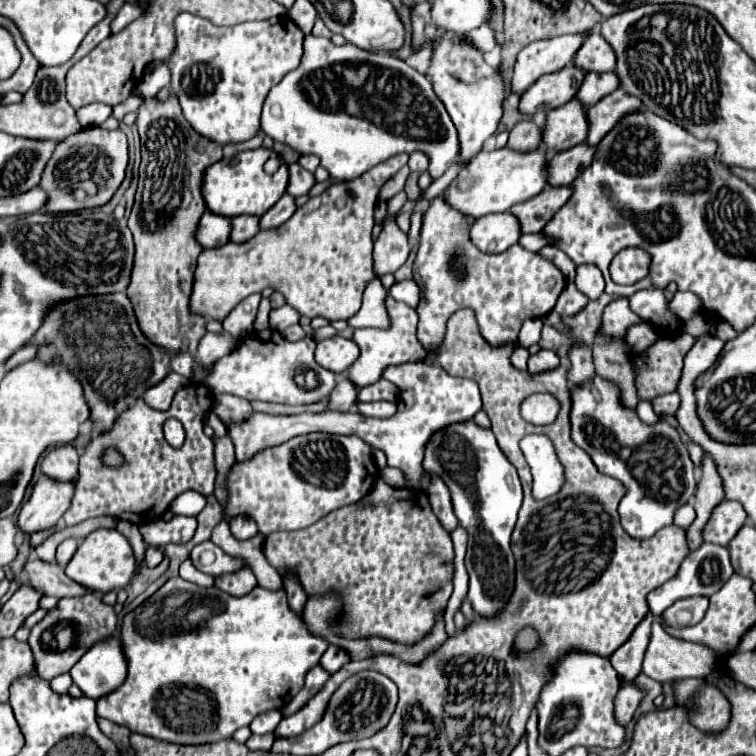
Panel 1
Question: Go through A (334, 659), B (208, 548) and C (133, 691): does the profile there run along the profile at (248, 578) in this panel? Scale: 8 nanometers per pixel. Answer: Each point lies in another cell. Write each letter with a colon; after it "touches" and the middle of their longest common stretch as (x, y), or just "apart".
A: apart
B: touches (231, 572)
C: touches (234, 594)

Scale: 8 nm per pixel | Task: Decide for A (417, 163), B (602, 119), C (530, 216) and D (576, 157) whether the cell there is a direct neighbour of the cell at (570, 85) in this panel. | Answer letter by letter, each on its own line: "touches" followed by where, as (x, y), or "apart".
A: apart
B: apart
C: apart
D: apart

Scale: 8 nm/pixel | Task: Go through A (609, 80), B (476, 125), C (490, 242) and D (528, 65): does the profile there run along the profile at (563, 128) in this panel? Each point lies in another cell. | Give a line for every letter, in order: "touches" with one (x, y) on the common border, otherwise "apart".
A: touches (581, 101)
B: apart
C: apart
D: apart

